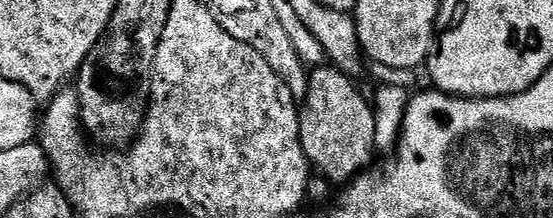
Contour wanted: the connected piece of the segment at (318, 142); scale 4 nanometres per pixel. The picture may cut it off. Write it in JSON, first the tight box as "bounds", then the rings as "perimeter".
{"bounds":[299,66,375,183],"perimeter":[[[334,66],[315,67],[309,77],[307,96],[299,111],[299,138],[303,153],[309,165],[329,181],[347,183],[361,175],[375,155],[375,109],[363,99],[356,82]]]}

